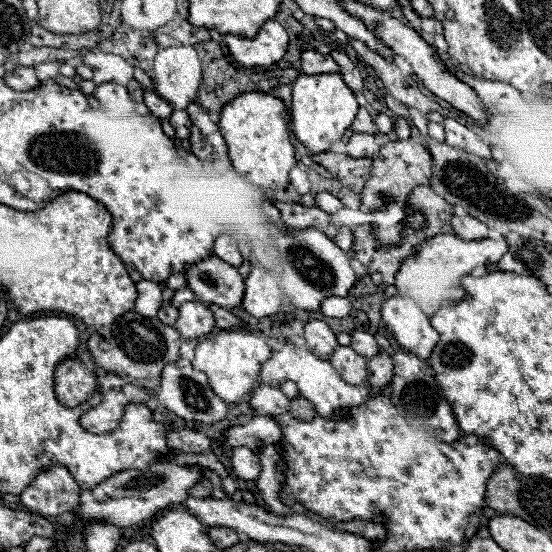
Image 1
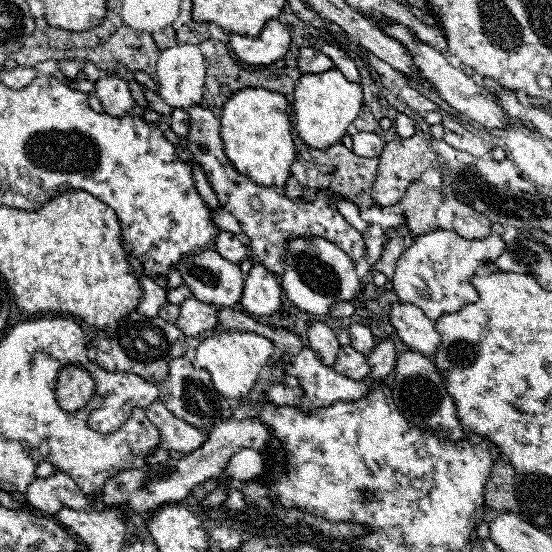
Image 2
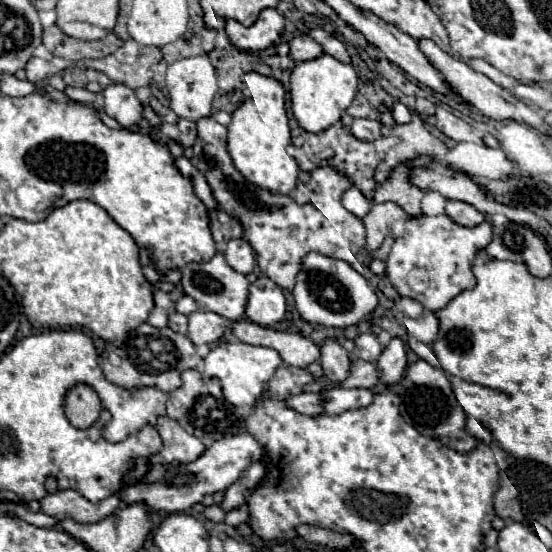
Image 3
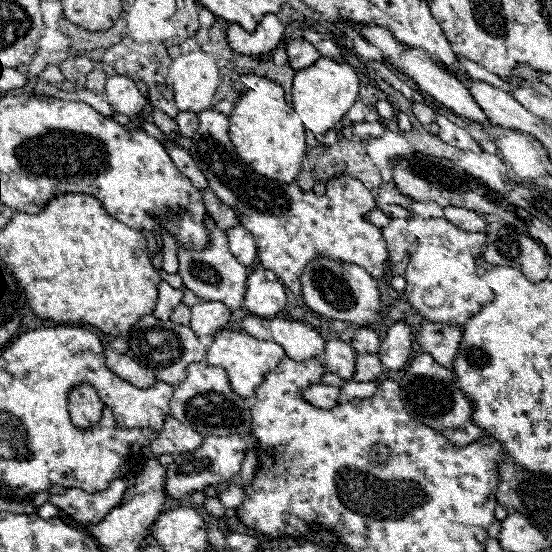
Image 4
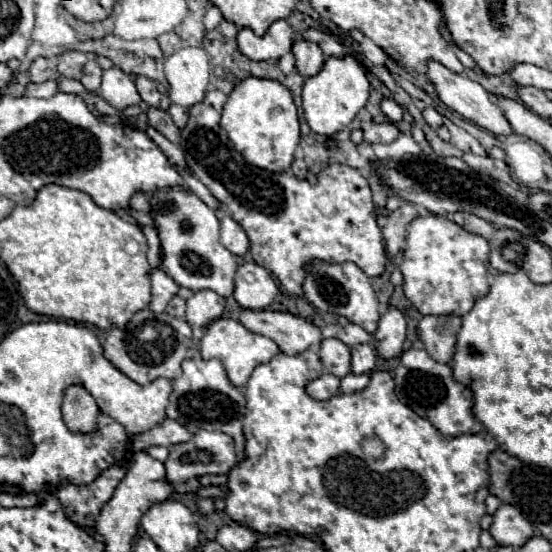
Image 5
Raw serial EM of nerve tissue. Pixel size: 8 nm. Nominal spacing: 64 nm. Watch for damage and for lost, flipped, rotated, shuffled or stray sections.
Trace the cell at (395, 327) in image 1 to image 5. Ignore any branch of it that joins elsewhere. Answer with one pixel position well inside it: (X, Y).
(438, 333)

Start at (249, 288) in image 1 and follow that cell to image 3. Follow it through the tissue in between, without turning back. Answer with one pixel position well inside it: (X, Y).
(266, 303)

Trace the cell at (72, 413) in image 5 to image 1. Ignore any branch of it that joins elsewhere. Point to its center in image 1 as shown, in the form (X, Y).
(75, 382)

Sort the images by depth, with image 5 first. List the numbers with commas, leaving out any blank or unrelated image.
5, 4, 3, 2, 1

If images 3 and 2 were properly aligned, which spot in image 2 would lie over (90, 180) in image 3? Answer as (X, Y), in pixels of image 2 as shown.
(83, 168)

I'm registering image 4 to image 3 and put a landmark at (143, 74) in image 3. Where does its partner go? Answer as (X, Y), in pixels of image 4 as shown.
(144, 68)

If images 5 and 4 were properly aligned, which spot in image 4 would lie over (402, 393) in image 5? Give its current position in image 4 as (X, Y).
(410, 399)

